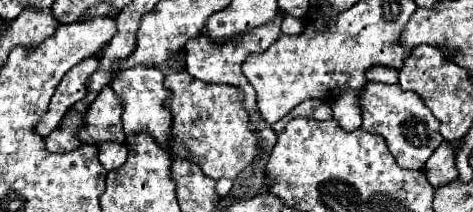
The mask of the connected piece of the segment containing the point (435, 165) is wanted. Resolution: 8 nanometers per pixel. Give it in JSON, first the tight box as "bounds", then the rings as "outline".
{"bounds":[423,141,457,187],"outline":[[[449,141],[441,143],[441,147],[439,147],[439,149],[429,157],[429,161],[427,161],[423,173],[427,175],[427,179],[429,179],[429,183],[431,183],[433,187],[447,185],[447,183],[451,183],[451,181],[457,177],[457,169],[455,169],[455,165],[453,165],[455,155],[453,155],[453,151],[451,151],[451,149],[455,147],[455,143],[457,143],[457,141],[453,141],[453,143],[449,143]]]}

